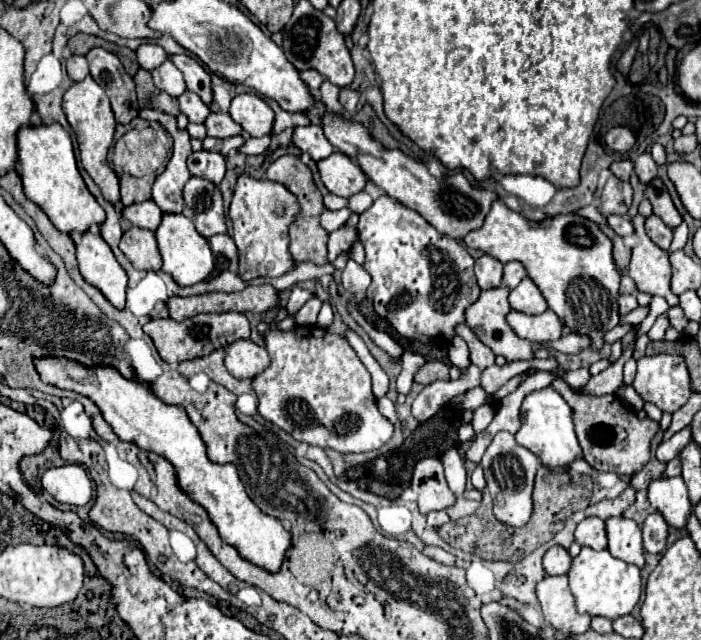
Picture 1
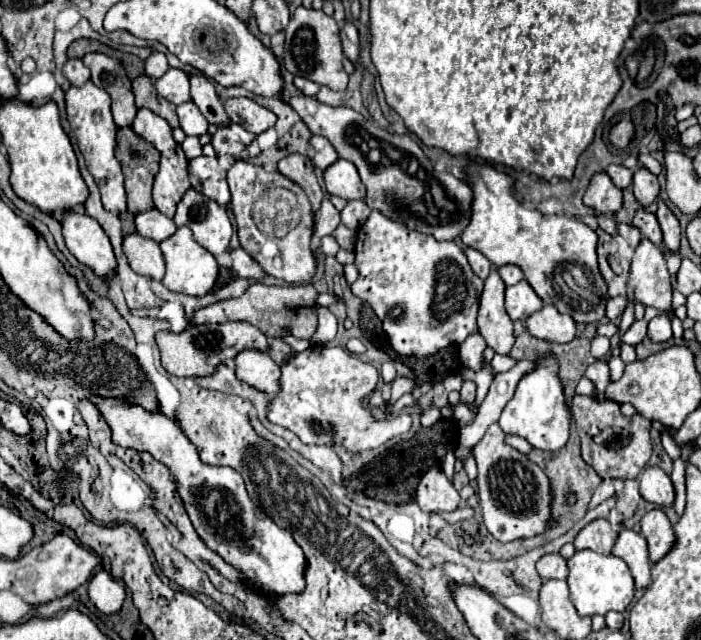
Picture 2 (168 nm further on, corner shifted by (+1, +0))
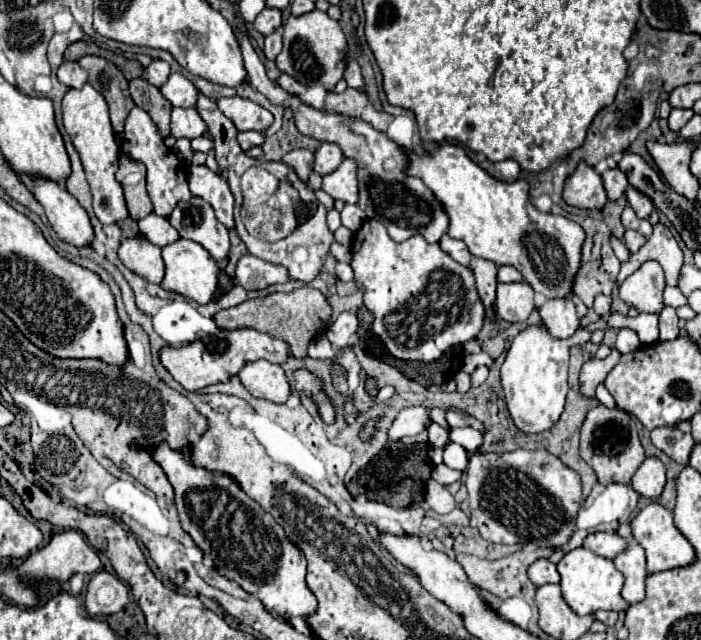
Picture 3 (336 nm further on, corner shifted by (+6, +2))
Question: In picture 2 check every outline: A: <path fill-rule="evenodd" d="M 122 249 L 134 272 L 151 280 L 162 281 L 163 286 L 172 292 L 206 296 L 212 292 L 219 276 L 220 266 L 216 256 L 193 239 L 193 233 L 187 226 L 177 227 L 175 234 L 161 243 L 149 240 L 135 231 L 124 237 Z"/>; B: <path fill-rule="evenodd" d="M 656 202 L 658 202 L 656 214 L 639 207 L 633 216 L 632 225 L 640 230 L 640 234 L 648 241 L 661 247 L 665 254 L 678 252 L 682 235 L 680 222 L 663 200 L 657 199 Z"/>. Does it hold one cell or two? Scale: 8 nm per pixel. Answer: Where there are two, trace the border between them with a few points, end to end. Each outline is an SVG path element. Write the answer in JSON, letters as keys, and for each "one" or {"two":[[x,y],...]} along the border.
{"A":{"two":[[159,243],[158,246],[165,265],[162,281]]},"B":{"two":[[656,214],[655,217],[662,233],[661,246]]}}

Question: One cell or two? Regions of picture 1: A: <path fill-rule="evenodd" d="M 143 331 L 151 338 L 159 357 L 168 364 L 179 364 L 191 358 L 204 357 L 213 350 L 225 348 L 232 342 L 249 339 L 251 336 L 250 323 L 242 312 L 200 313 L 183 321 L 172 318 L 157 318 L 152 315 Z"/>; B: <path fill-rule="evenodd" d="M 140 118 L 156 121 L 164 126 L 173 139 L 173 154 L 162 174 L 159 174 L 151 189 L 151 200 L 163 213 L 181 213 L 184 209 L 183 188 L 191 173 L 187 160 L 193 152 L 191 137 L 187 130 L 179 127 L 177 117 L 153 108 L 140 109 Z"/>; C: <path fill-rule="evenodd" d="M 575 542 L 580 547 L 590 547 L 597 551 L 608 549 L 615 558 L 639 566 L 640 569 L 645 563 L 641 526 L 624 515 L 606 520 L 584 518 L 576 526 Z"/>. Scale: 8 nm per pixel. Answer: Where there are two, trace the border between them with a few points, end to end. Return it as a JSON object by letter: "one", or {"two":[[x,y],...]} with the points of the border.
{"A":"one","B":"one","C":{"two":[[604,520],[606,534],[607,548]]}}

